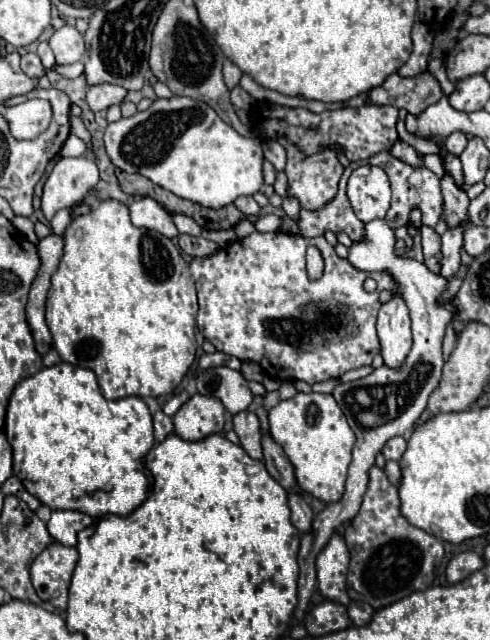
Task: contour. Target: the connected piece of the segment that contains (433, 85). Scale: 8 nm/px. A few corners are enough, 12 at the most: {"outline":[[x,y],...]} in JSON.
{"outline":[[429,72],[391,74],[369,102],[419,116],[441,96]]}

